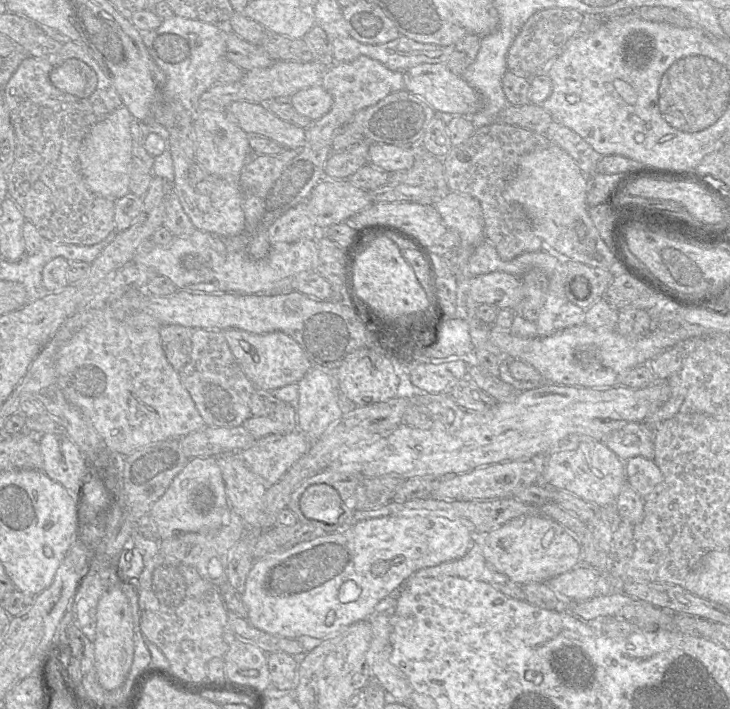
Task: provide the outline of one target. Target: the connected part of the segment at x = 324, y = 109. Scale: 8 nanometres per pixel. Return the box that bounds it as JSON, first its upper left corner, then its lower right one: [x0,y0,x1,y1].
[289,84,333,121]

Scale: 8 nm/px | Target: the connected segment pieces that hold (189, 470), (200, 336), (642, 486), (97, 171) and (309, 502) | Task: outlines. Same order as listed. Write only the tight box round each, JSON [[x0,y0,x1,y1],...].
[[148,457,230,540],[178,330,255,427],[625,456,662,496],[78,105,134,201],[300,484,342,524]]

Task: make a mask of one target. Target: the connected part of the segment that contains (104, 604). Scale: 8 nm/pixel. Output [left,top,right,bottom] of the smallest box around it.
[94,587,134,691]

